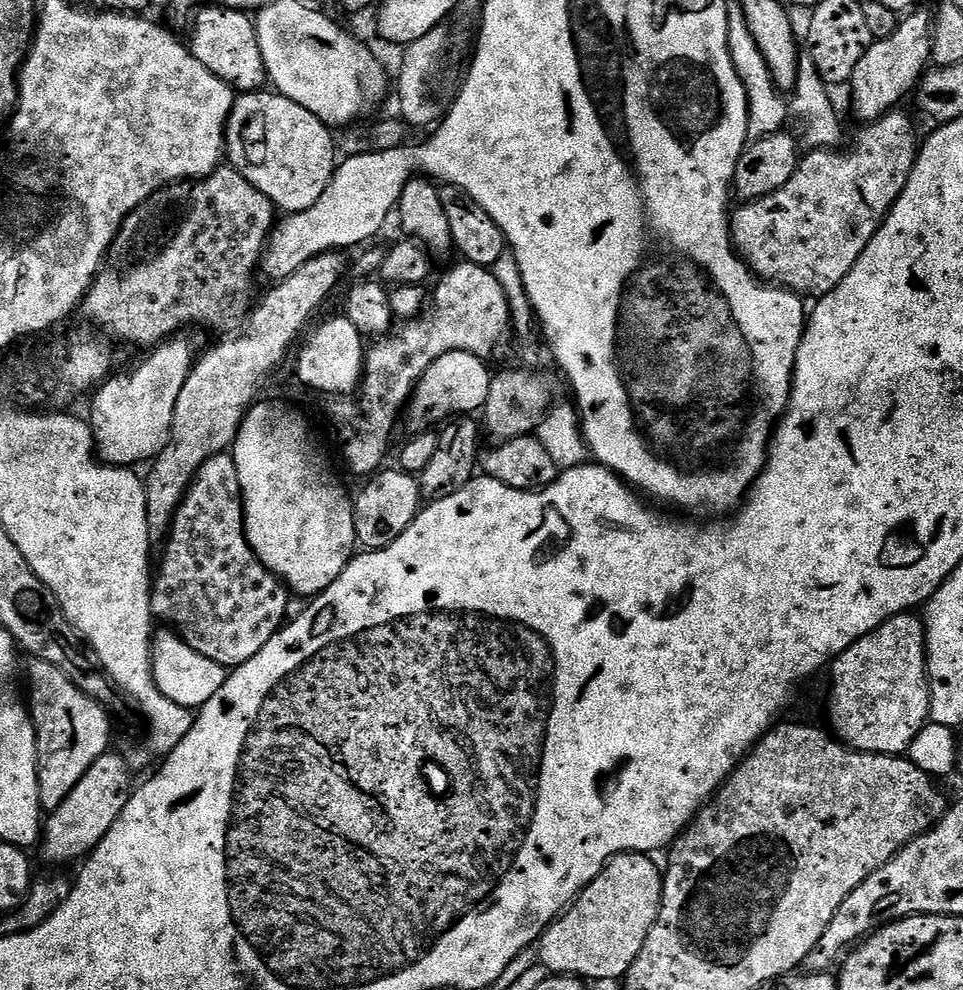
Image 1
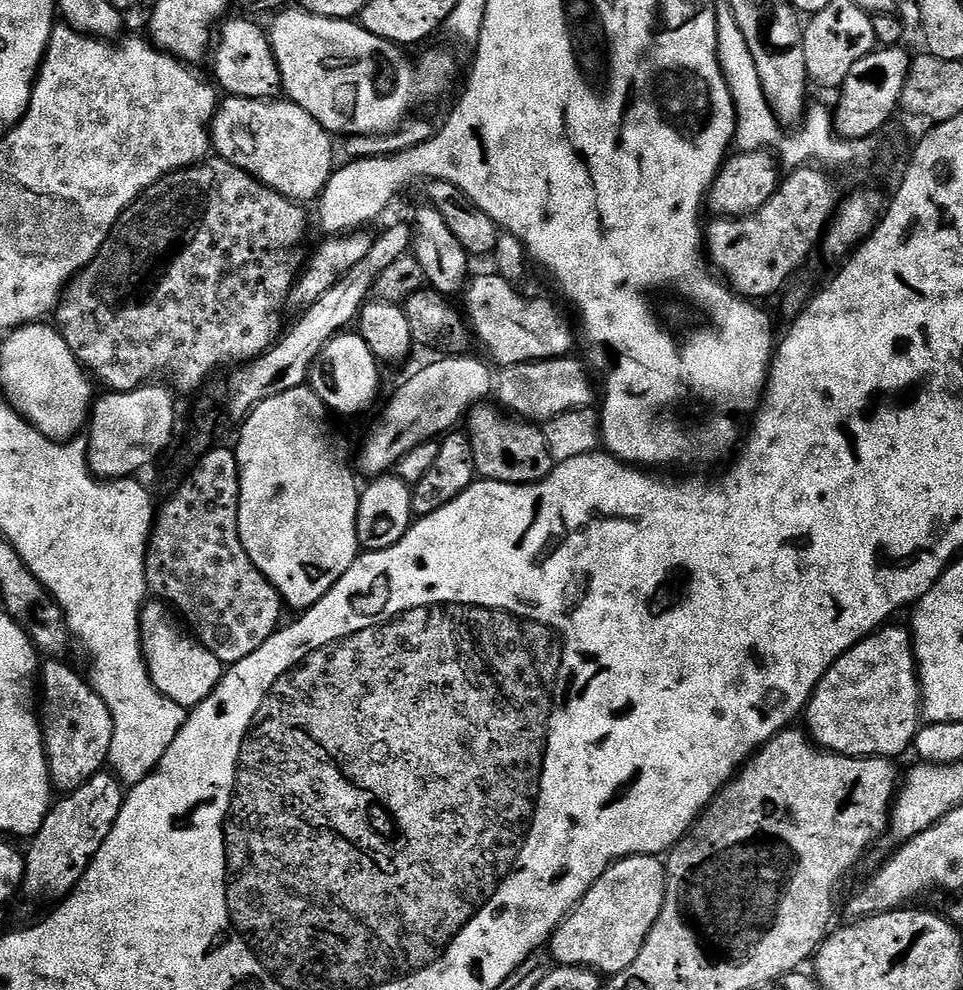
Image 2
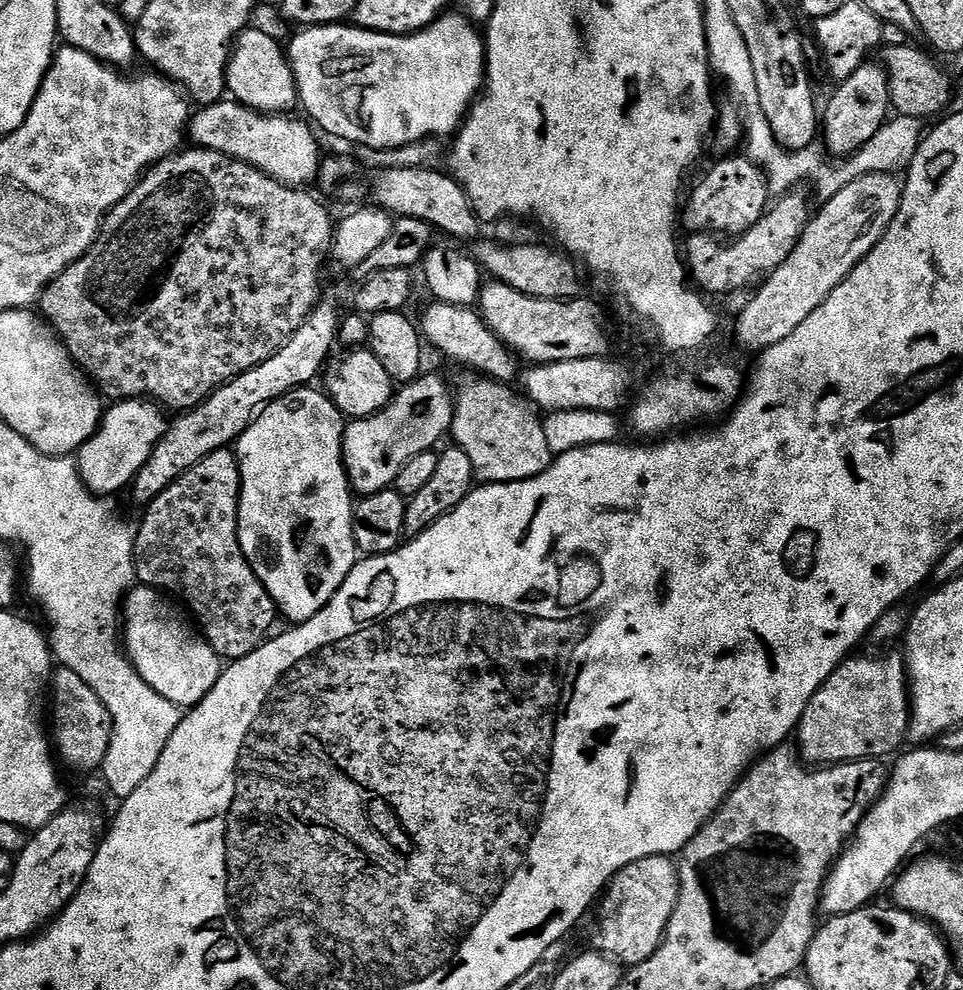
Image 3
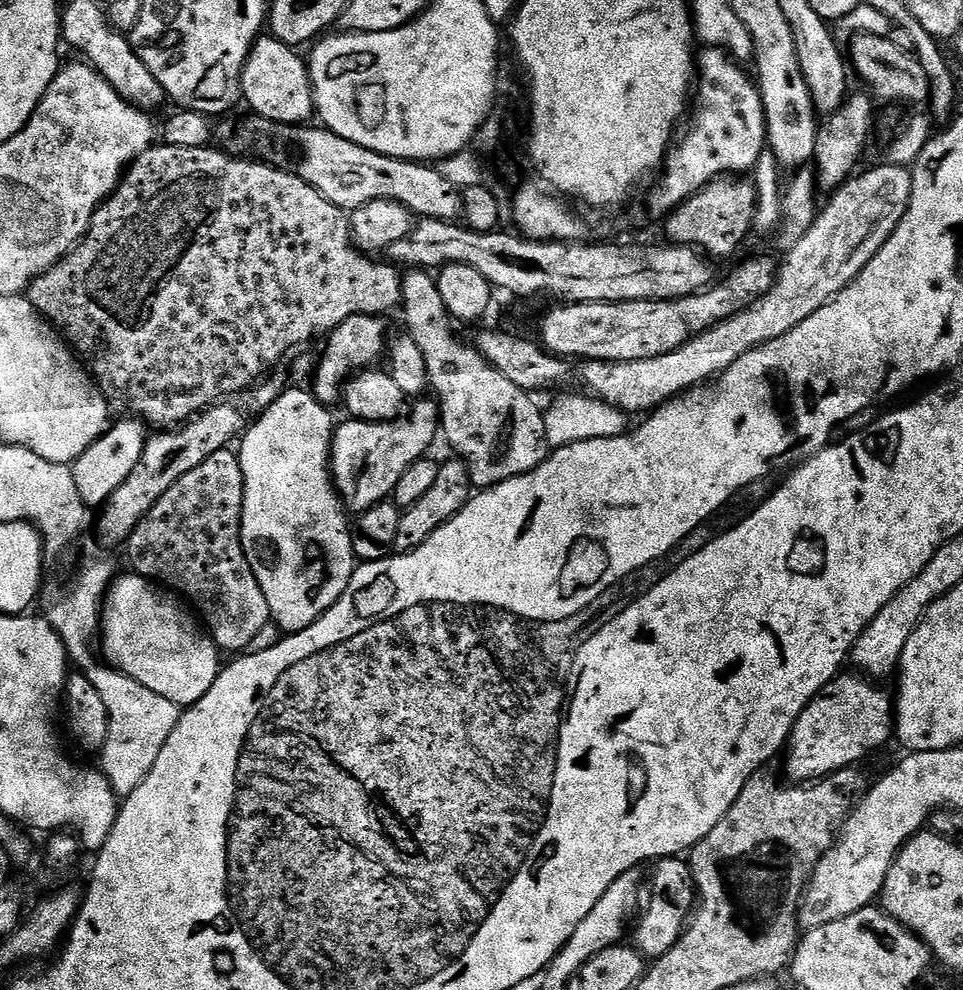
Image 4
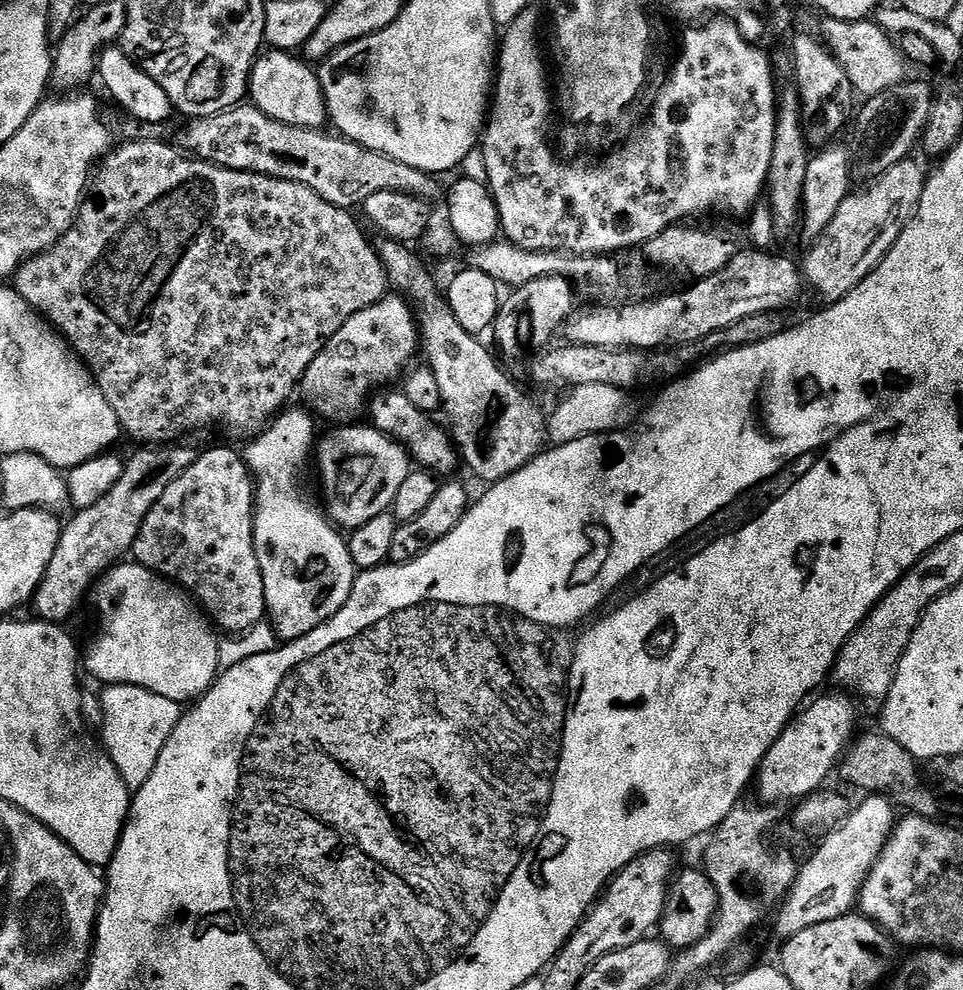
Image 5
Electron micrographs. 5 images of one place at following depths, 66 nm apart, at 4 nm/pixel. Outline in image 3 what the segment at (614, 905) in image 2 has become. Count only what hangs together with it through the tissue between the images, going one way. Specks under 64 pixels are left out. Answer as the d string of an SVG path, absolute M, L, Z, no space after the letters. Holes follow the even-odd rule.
M647 856L626 866L609 882L599 901L600 921L591 947L611 956L621 966L646 962L658 950L679 897L680 870L672 856Z

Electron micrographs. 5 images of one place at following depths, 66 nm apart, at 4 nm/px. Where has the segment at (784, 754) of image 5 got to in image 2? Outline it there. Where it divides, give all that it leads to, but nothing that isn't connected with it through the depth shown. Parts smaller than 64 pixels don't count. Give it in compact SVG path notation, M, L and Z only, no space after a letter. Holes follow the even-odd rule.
M884 626L872 633L871 636L864 637L857 642L850 650L843 652L830 666L830 670L818 682L818 686L812 691L812 696L808 700L806 717L808 725L806 731L813 741L826 752L836 752L839 756L883 756L885 758L897 758L904 751L913 747L916 733L922 727L922 701L920 699L920 678L918 675L918 665L916 663L916 653L912 650L912 634L907 627L892 628Z

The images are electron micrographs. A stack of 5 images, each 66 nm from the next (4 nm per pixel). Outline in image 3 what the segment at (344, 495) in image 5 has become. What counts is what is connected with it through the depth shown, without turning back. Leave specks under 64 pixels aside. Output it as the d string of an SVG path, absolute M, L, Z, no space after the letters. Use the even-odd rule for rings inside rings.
M424 374L412 383L403 385L382 411L375 412L373 416L353 419L344 429L343 444L345 470L348 472L353 493L365 497L393 487L402 466L406 466L410 458L422 452L433 451L437 447L435 444L451 433L455 409L454 392L448 389L447 382L440 376Z

